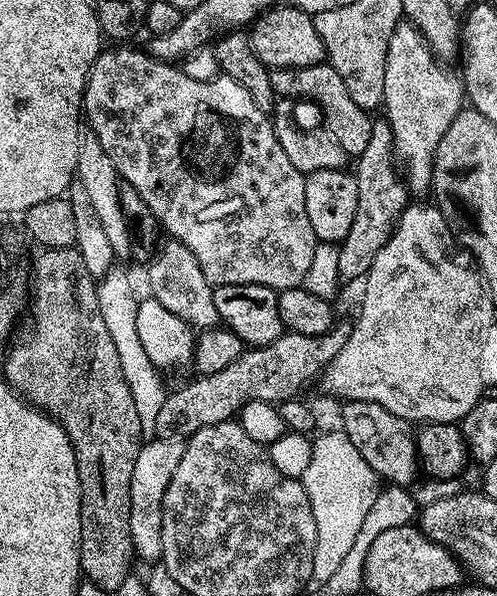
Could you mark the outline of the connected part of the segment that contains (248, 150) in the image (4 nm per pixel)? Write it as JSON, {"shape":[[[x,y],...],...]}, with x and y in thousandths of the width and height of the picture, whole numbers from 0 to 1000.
{"shape":[[[239,74],[221,84],[209,81],[199,86],[195,101],[179,121],[175,146],[167,156],[167,188],[171,205],[179,210],[181,223],[203,235],[203,248],[219,255],[219,268],[239,285],[241,300],[254,310],[276,315],[284,336],[300,342],[312,359],[312,367],[330,388],[336,386],[350,404],[372,409],[388,430],[396,430],[396,443],[404,443],[404,456],[412,456],[412,470],[421,470],[427,483],[453,477],[525,477],[553,488],[579,487],[610,478],[614,456],[622,456],[622,443],[630,438],[630,423],[638,401],[630,389],[630,376],[622,376],[622,356],[614,356],[614,309],[616,297],[598,282],[590,282],[581,262],[573,262],[573,248],[557,242],[553,213],[539,186],[531,180],[509,174],[509,161],[477,141],[477,134],[455,128],[435,128],[419,138],[388,134],[388,128],[372,128],[372,121],[358,109],[326,104],[320,97],[306,97],[294,82],[262,84],[262,76]]]}

